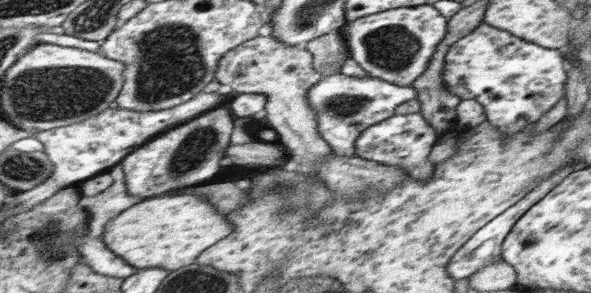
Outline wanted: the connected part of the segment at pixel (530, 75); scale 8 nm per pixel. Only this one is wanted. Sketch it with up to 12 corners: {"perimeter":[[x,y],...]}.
{"perimeter":[[486,23],[449,48],[449,93],[508,135],[556,108],[560,49]]}

